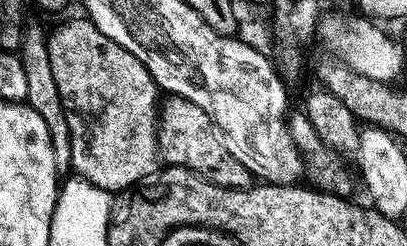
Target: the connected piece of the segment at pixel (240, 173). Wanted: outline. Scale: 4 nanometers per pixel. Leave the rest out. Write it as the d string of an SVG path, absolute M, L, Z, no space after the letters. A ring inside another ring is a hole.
M172 95L166 98L157 123L157 148L163 151L164 160L166 157L169 165L184 165L190 173L205 177L224 189L250 188L255 181L253 174L235 159L208 115L187 99Z

